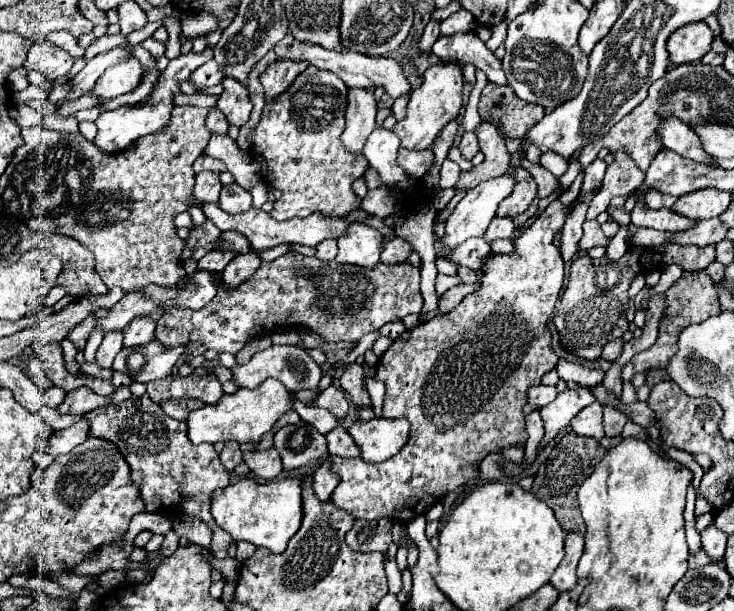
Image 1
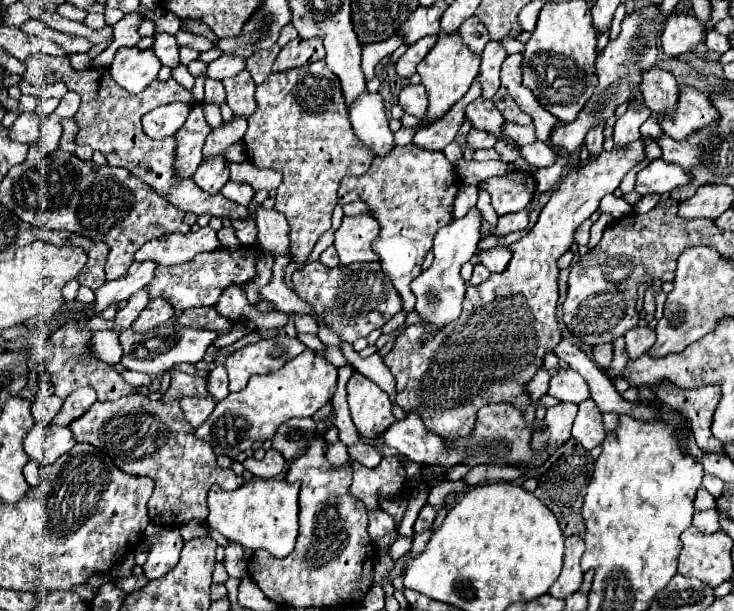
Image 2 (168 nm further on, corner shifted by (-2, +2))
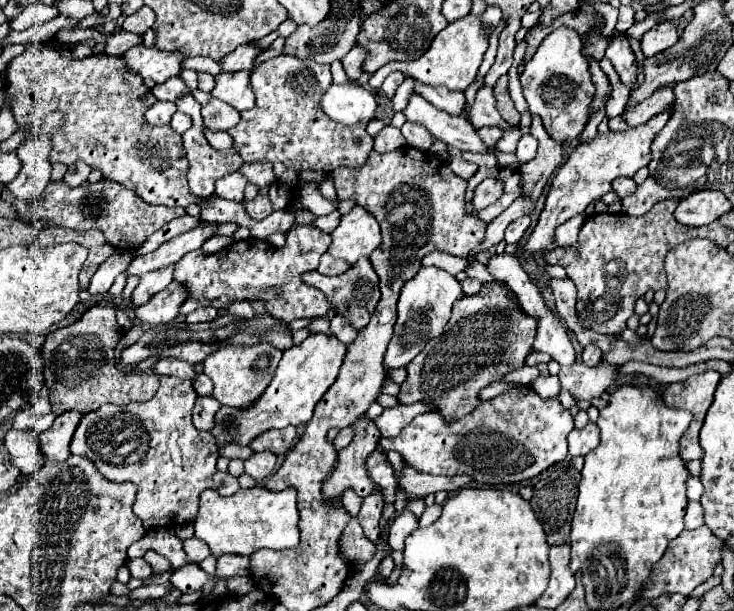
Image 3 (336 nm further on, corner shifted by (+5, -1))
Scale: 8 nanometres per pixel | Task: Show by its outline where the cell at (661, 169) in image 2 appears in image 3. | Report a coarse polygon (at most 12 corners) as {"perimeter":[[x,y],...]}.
{"perimeter":[[627,177],[613,181],[613,191],[623,199],[633,195],[637,185]]}

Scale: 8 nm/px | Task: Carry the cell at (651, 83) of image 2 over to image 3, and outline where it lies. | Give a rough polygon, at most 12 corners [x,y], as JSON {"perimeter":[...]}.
{"perimeter":[[613,35],[605,51],[621,83],[635,83],[635,55],[625,35]]}

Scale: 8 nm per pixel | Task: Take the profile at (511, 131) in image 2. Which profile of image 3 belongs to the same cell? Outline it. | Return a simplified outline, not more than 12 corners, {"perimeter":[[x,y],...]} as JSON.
{"perimeter":[[481,87],[467,117],[477,129],[505,125],[493,89]]}

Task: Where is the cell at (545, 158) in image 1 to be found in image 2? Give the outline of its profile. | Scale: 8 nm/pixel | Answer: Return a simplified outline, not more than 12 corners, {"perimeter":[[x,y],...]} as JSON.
{"perimeter":[[540,140],[522,148],[522,156],[536,168],[556,162],[556,152]]}

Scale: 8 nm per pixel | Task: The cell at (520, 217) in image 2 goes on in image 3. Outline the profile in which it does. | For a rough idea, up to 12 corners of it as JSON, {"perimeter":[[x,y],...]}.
{"perimeter":[[529,215],[515,219],[505,231],[505,243],[519,243],[531,225]]}

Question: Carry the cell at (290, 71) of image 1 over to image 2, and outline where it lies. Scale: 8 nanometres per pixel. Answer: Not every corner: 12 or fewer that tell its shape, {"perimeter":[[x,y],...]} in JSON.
{"perimeter":[[296,38],[280,50],[272,72],[324,58],[320,38]]}

